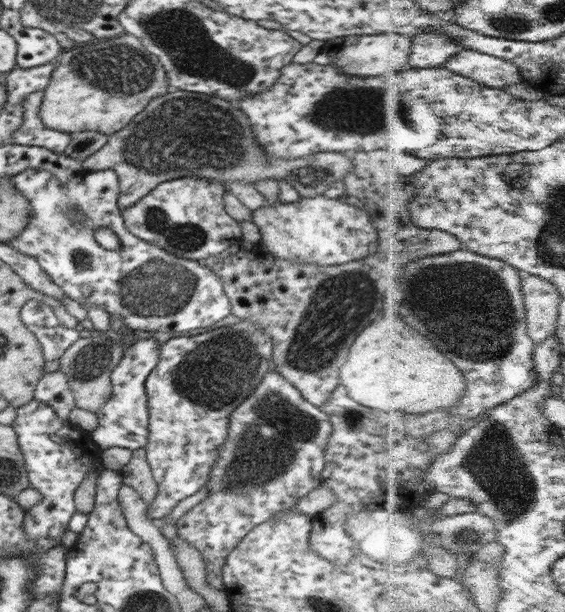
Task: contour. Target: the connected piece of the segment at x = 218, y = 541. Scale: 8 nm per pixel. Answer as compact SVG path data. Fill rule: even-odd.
M269 370L249 397L230 413L227 439L218 449L217 461L205 485L209 486L208 497L175 521L177 537L196 547L204 557L210 586L225 591L223 564L251 529L277 512L293 508L305 494L321 485L324 451L332 431L329 416L320 407L301 397L301 392L277 371Z

